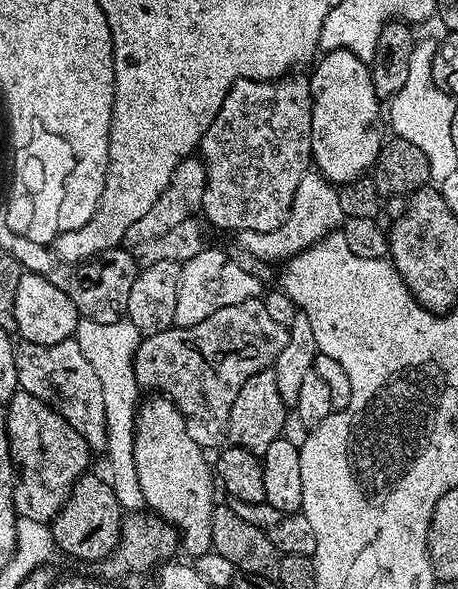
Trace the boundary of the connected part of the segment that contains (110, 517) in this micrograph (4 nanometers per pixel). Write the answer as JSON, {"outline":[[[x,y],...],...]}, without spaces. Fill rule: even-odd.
{"outline":[[[88,471],[75,480],[63,510],[49,522],[56,550],[60,554],[68,553],[79,561],[98,563],[117,547],[124,516],[125,510],[119,504],[110,480],[103,478],[102,481],[94,471]]]}

